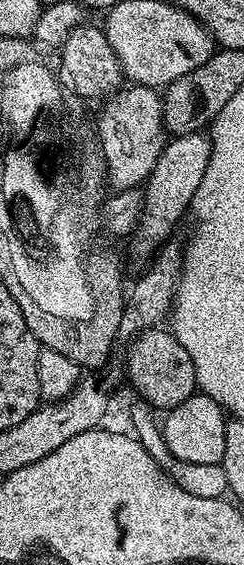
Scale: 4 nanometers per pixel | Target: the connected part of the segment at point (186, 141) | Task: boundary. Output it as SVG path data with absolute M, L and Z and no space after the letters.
M200 131L190 135L178 135L166 142L155 169L143 184L144 210L140 214L140 222L135 230L139 254L152 256L172 236L169 234L172 233L173 226L184 215L186 218L193 205L195 189L199 189L203 173L207 173L211 147L210 136Z

